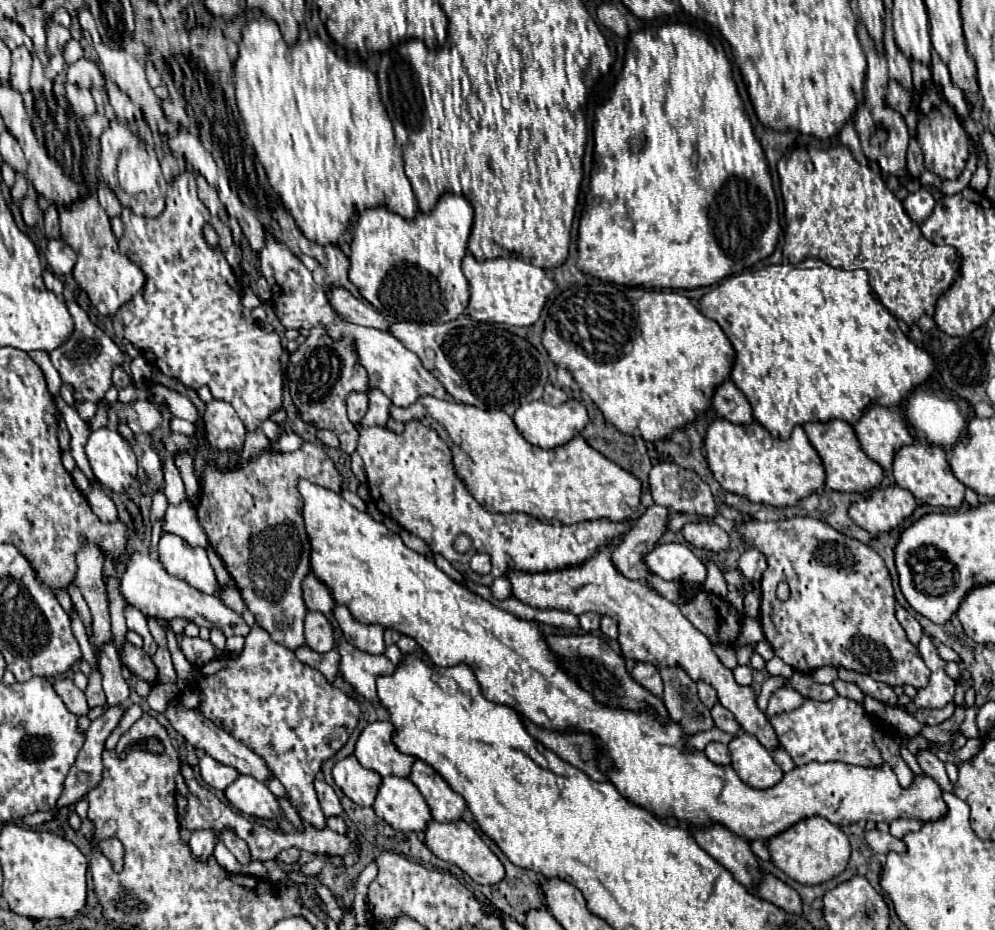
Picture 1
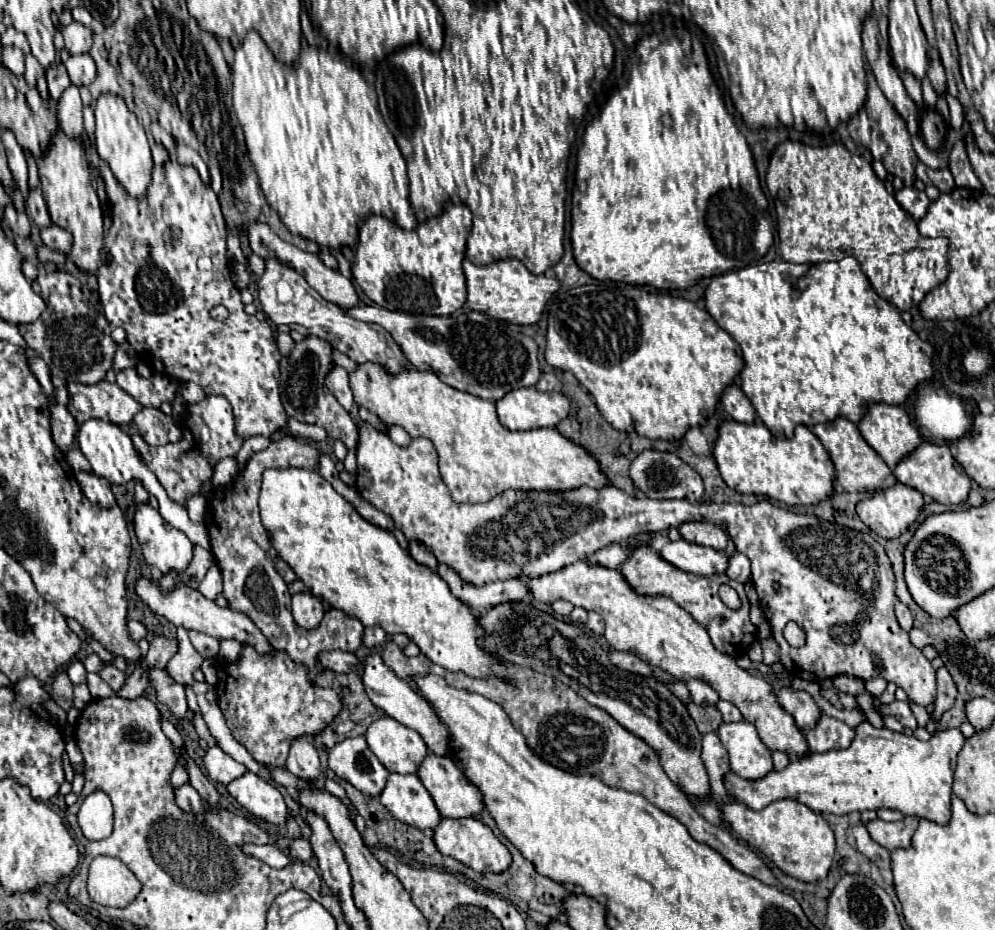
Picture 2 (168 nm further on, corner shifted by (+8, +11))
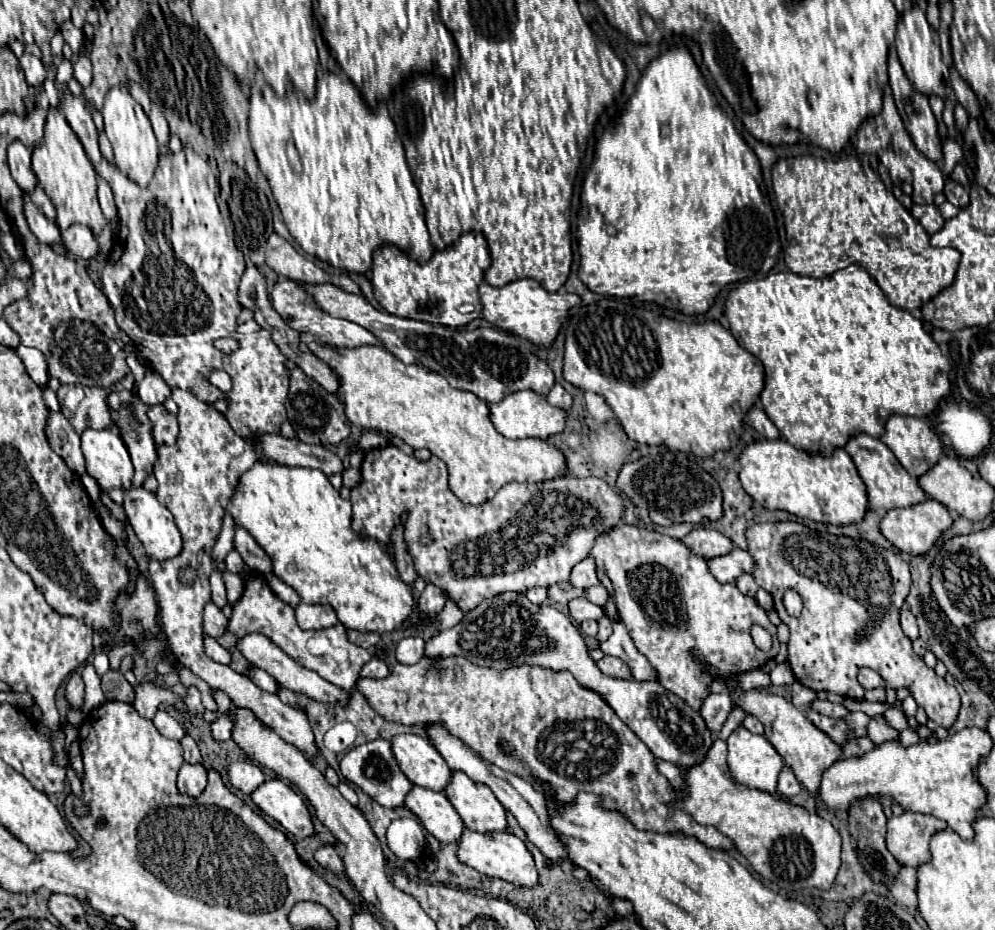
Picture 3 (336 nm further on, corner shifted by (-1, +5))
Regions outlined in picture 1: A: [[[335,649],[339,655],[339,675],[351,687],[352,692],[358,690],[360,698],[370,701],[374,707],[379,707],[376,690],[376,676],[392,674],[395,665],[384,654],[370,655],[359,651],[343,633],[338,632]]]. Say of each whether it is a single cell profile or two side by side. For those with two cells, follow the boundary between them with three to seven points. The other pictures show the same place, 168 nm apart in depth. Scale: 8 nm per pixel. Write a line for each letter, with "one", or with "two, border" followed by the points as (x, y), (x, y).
A: one

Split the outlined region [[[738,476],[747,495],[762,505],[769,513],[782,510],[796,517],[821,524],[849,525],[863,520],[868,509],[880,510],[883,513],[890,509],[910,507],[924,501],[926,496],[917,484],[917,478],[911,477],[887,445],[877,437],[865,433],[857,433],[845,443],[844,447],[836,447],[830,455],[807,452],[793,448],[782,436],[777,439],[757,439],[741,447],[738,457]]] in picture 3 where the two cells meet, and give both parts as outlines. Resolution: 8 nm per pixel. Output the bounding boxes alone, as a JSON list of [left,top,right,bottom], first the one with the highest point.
[[842,433,925,513],[738,436,868,526]]

